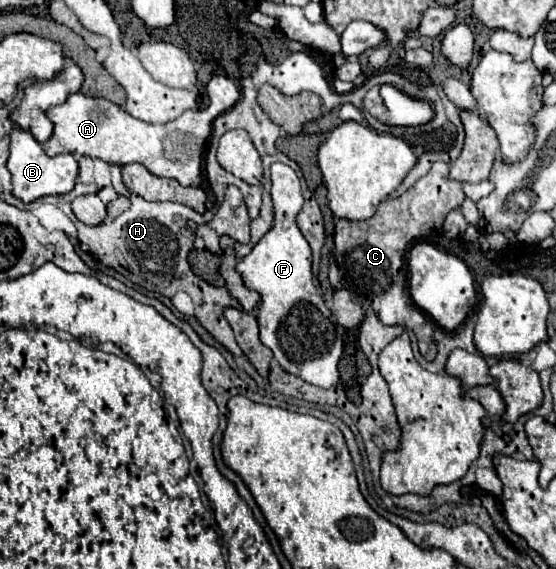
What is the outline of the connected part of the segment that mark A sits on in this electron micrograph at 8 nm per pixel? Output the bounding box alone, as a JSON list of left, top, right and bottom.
[42,92,222,186]

